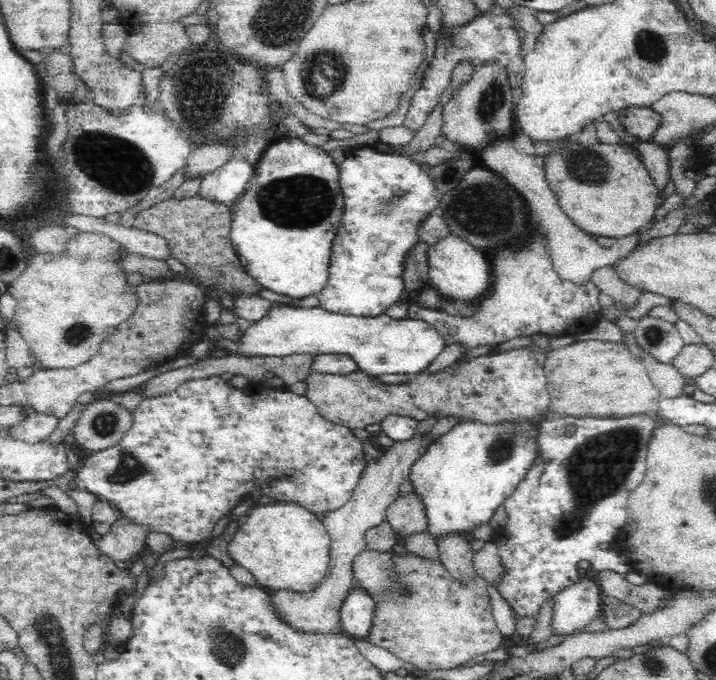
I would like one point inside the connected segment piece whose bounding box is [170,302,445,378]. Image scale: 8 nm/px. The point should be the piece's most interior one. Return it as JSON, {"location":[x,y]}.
{"location":[381,345]}

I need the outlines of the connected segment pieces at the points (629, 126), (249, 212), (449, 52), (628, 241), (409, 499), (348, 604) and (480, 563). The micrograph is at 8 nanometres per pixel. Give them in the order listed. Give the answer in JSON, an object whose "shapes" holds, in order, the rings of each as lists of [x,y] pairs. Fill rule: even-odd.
{"shapes":[[[[624,106],[617,111],[622,126],[635,138],[652,137],[662,122],[662,115],[651,106]]],[[[300,137],[279,138],[269,142],[257,163],[248,162],[245,152],[230,156],[224,164],[208,172],[201,184],[201,194],[206,198],[217,198],[222,202],[235,203],[231,238],[239,258],[246,270],[258,279],[263,288],[290,296],[304,298],[316,295],[327,283],[333,242],[343,217],[345,202],[339,185],[340,166],[323,148],[310,146]]],[[[490,12],[477,16],[466,26],[454,29],[449,39],[437,38],[437,50],[435,59],[431,62],[429,69],[423,79],[423,85],[414,93],[411,98],[409,110],[403,120],[403,125],[412,132],[416,132],[428,118],[432,108],[440,99],[440,94],[450,83],[452,68],[460,58],[469,58],[474,64],[484,62],[486,58],[500,58],[501,62],[508,63],[510,59],[518,55],[522,42],[517,35],[516,24],[513,19],[502,12]]],[[[514,131],[511,134],[492,136],[487,144],[478,152],[478,160],[483,168],[494,171],[523,197],[528,207],[527,216],[533,222],[541,222],[549,233],[549,249],[553,257],[554,270],[562,278],[572,278],[574,282],[582,282],[591,278],[590,272],[596,268],[608,267],[619,255],[626,254],[643,238],[640,229],[615,239],[611,247],[601,247],[595,237],[578,228],[570,217],[562,210],[554,191],[549,187],[545,177],[545,167],[532,155],[522,154],[514,146]]],[[[413,490],[408,494],[396,496],[388,506],[387,517],[385,518],[392,528],[400,535],[418,532],[429,528],[428,510],[425,505],[425,498]]],[[[355,582],[348,590],[339,612],[342,629],[353,638],[366,636],[374,612],[374,597],[365,586]]],[[[493,541],[486,542],[484,546],[474,552],[473,556],[473,570],[484,577],[484,580],[489,582],[490,586],[494,588],[501,587],[501,582],[504,577],[507,577],[507,568],[504,563],[500,561],[498,547]]]]}

